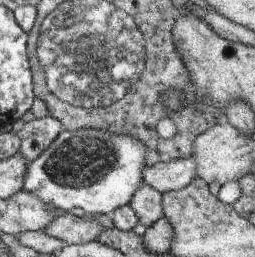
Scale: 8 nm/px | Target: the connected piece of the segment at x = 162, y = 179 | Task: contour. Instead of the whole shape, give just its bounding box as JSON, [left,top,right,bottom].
[143,156,197,194]

